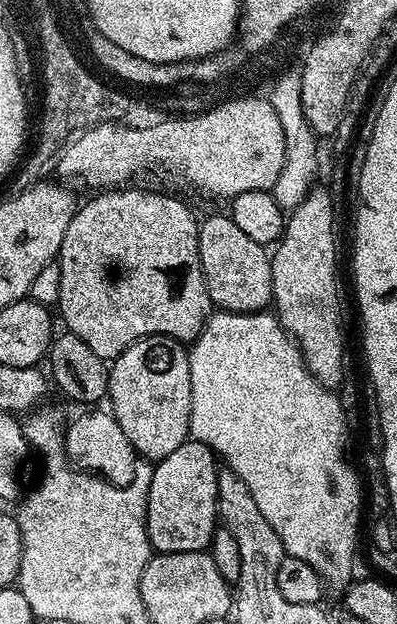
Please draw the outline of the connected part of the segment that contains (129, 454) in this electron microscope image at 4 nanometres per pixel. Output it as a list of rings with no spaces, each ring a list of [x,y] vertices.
[[[87,409],[77,416],[72,422],[68,422],[64,430],[64,451],[71,465],[78,470],[84,470],[90,474],[97,474],[106,479],[108,483],[118,487],[131,484],[136,475],[139,464],[139,456],[129,443],[129,439],[121,430],[121,425],[108,410]]]

